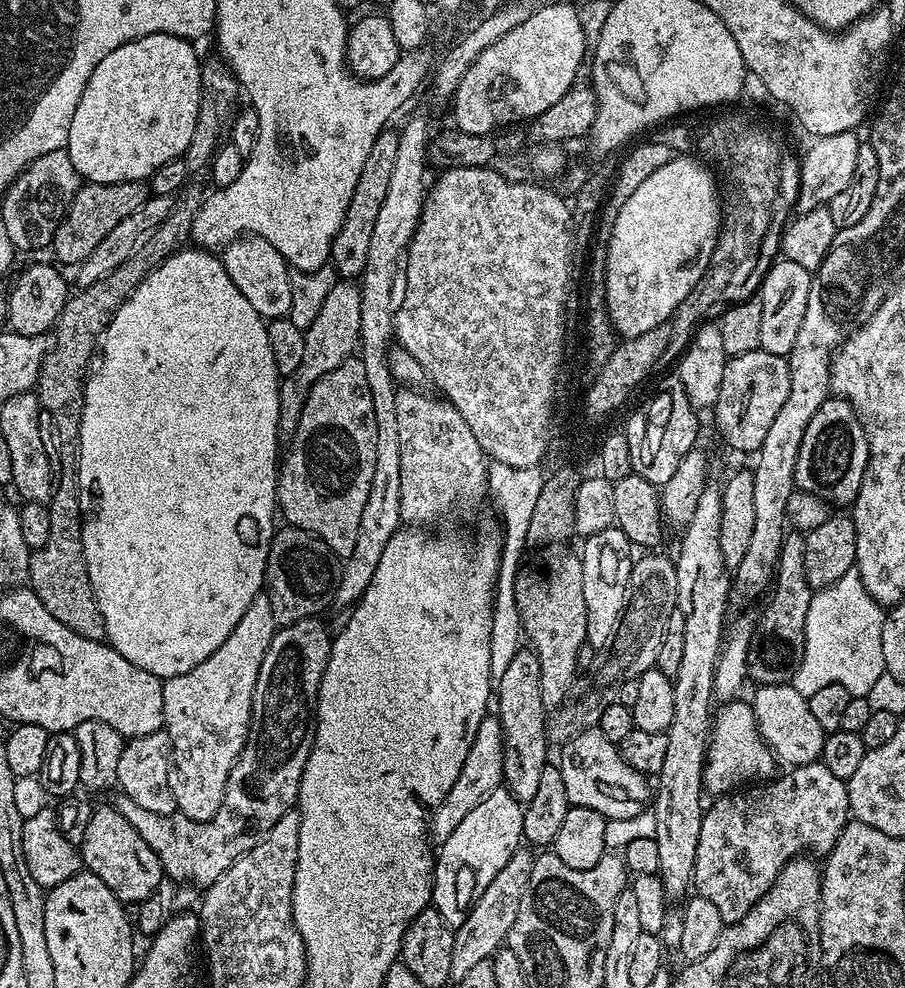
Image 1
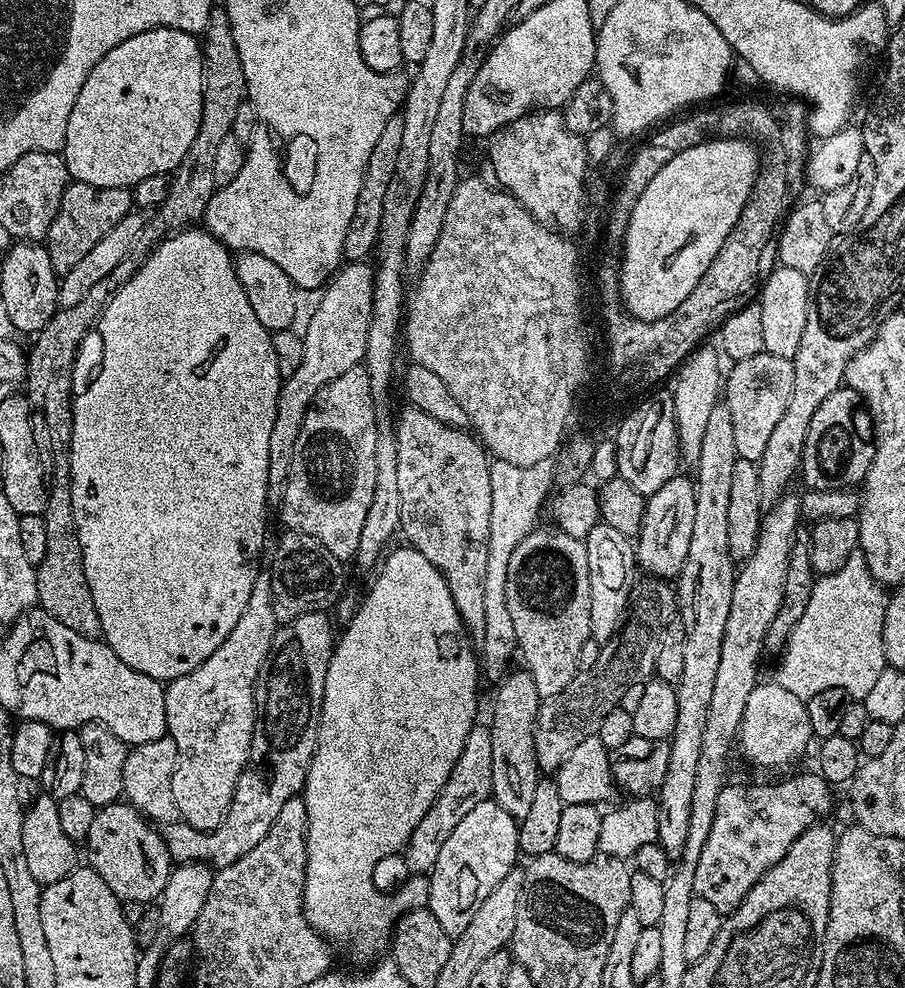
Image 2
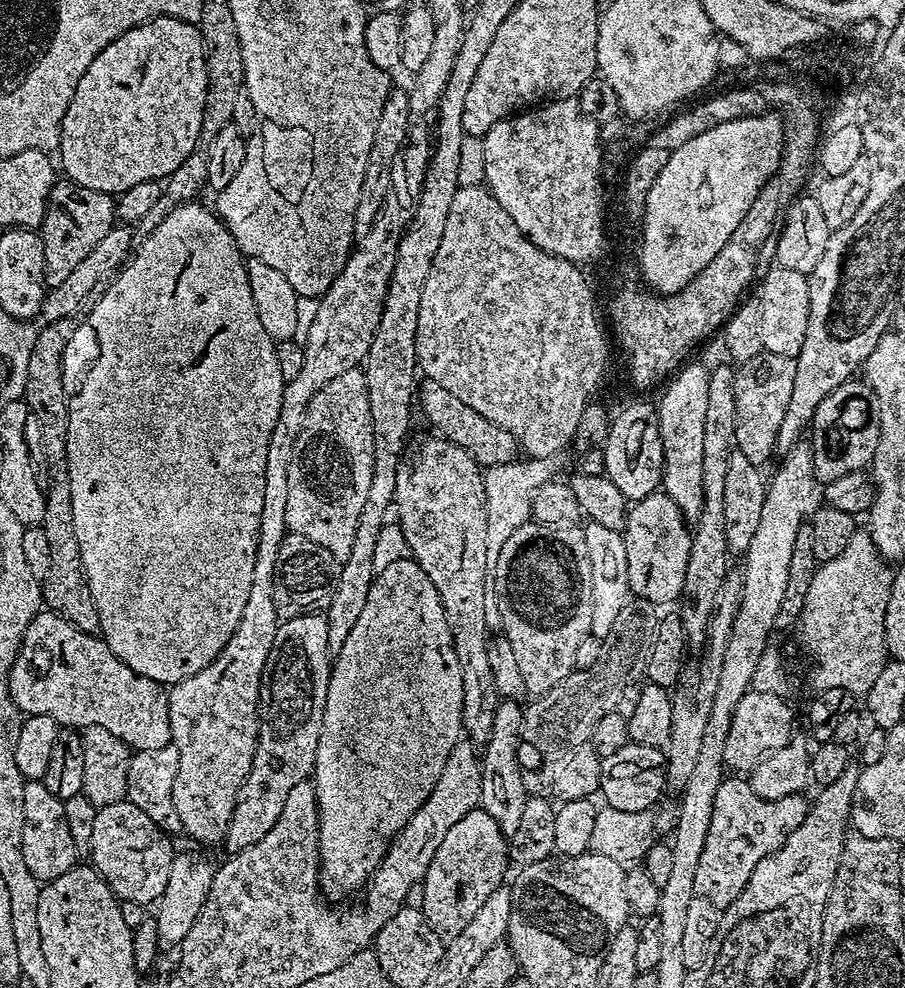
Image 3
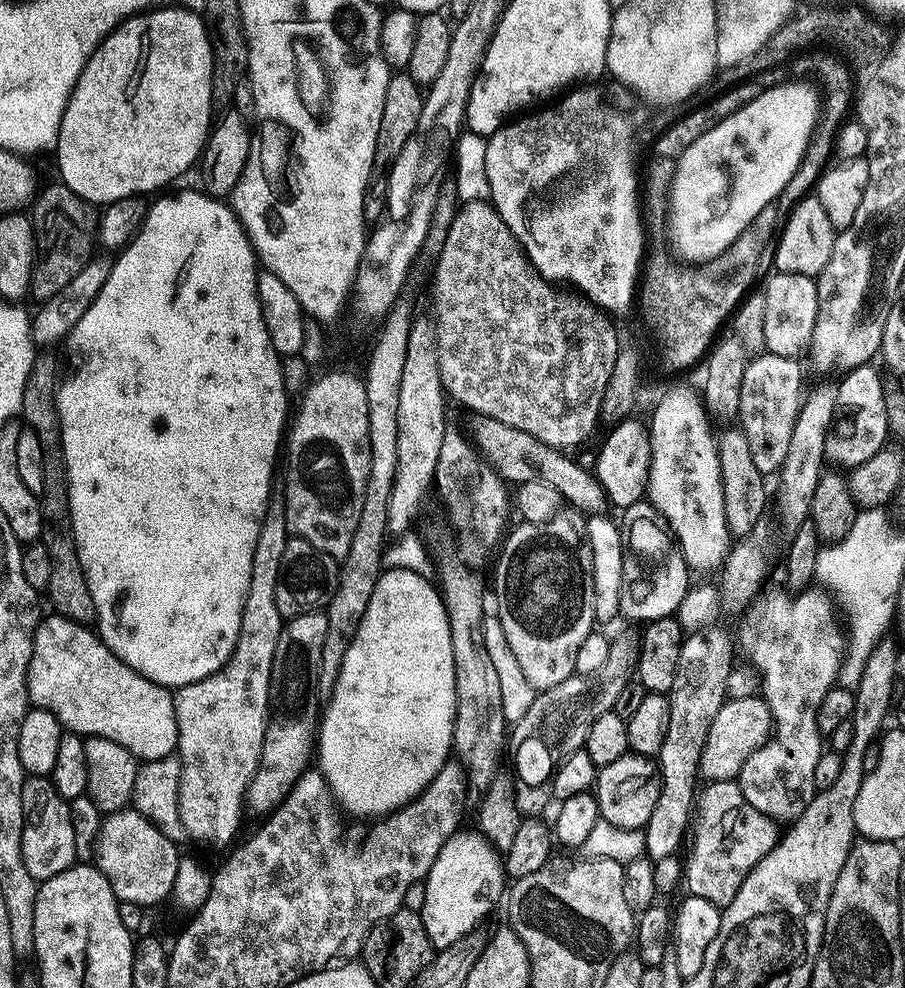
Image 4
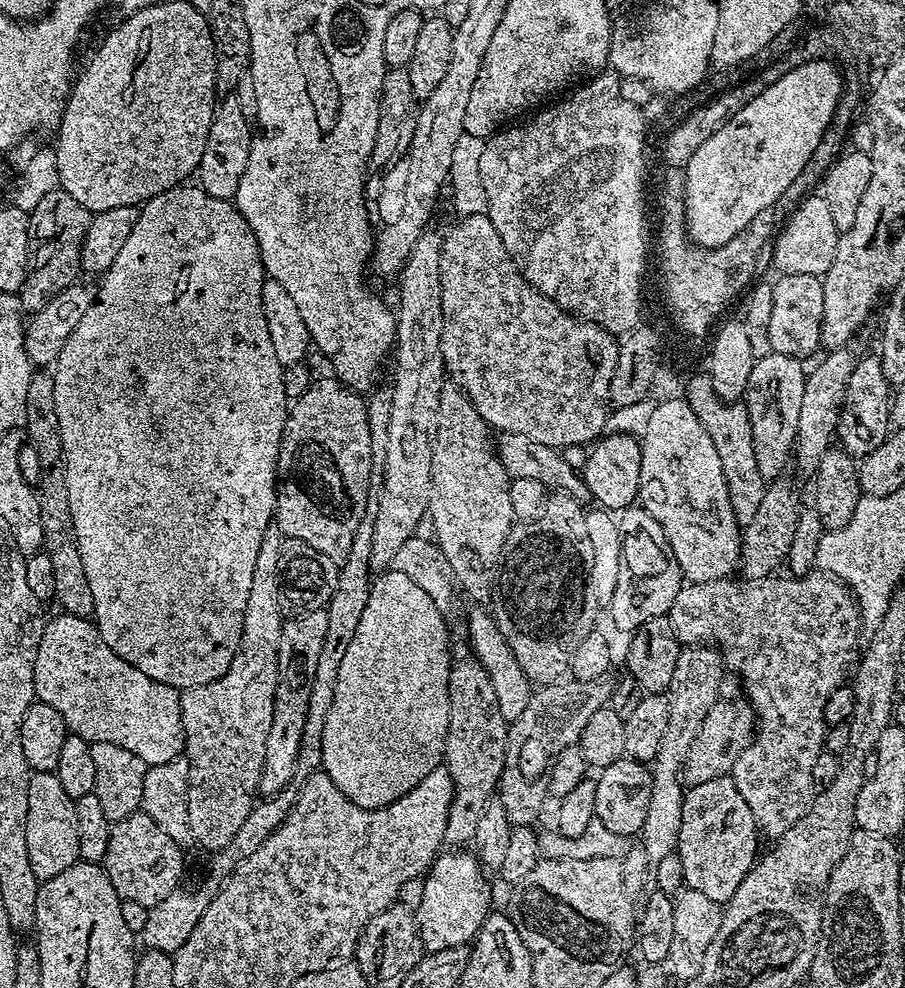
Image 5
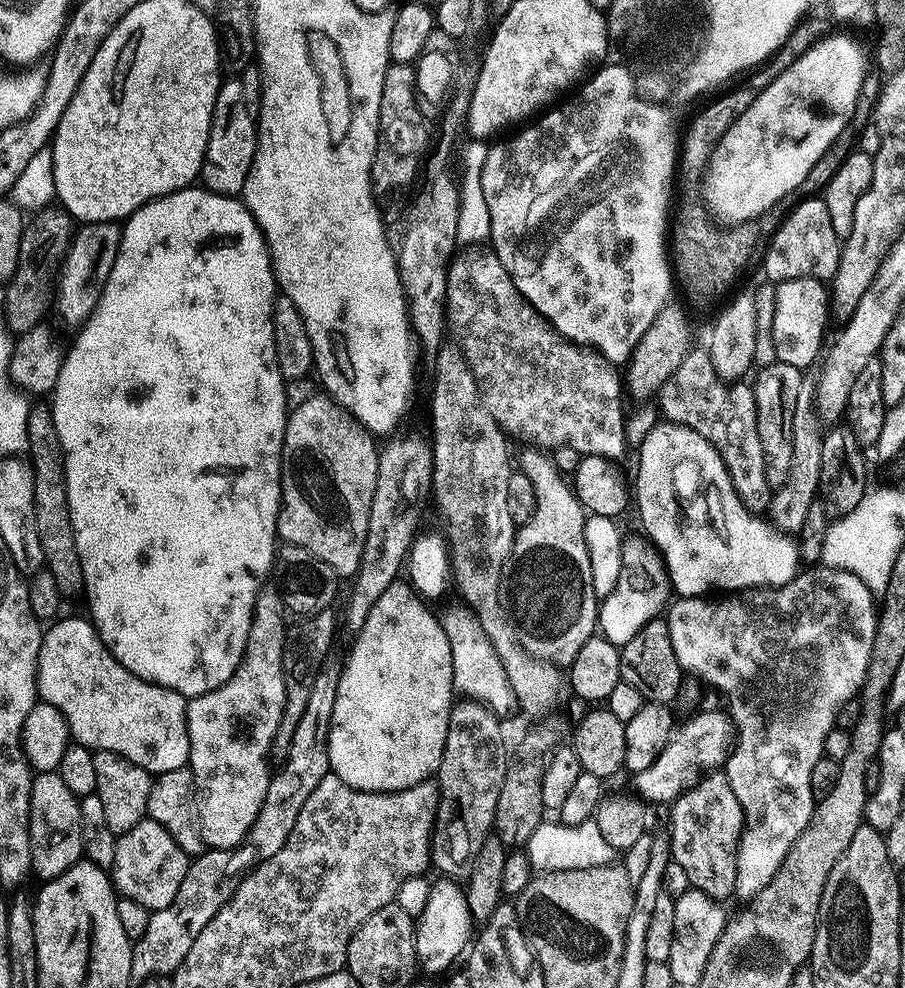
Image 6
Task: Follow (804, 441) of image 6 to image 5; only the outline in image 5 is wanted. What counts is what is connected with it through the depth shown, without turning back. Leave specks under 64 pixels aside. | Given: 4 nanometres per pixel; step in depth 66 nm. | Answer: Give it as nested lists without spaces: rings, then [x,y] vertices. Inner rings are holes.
[[[788,478],[773,480],[765,487],[754,522],[746,525],[742,532],[738,568],[741,573],[744,571],[745,581],[755,582],[771,577],[779,564],[781,567],[790,550],[790,542],[794,542],[794,526],[800,517],[799,500],[795,486]]]

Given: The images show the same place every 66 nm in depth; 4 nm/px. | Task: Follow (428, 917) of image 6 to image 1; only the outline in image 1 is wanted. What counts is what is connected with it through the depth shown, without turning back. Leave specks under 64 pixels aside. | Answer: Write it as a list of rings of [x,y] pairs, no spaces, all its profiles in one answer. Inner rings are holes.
[[[501,786],[495,788],[466,818],[454,829],[454,834],[439,845],[434,856],[434,867],[430,872],[430,904],[442,914],[448,927],[455,930],[466,922],[474,902],[482,898],[482,890],[490,886],[490,881],[512,855],[521,847],[524,840],[522,822],[524,809],[520,801],[515,800],[508,789]]]

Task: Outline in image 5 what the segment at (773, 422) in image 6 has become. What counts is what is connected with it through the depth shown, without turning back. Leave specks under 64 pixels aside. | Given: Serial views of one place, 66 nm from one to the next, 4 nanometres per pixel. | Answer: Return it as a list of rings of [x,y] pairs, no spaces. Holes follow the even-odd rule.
[[[772,351],[769,356],[757,359],[750,370],[750,382],[746,382],[742,403],[754,434],[754,458],[765,482],[781,479],[794,460],[798,414],[802,410],[806,379],[806,368],[800,364],[803,363],[797,357]]]

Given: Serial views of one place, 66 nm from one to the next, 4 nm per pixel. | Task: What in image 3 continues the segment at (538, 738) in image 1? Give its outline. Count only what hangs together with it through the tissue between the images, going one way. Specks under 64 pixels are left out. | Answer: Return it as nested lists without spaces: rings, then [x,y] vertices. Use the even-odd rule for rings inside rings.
[[[501,699],[494,714],[494,726],[490,730],[488,743],[482,748],[482,794],[479,807],[484,809],[494,822],[504,832],[505,837],[510,838],[514,830],[518,830],[518,821],[522,818],[522,810],[526,806],[530,795],[530,789],[524,785],[526,773],[520,767],[520,754],[522,751],[522,726],[524,725],[524,708],[515,699]]]

